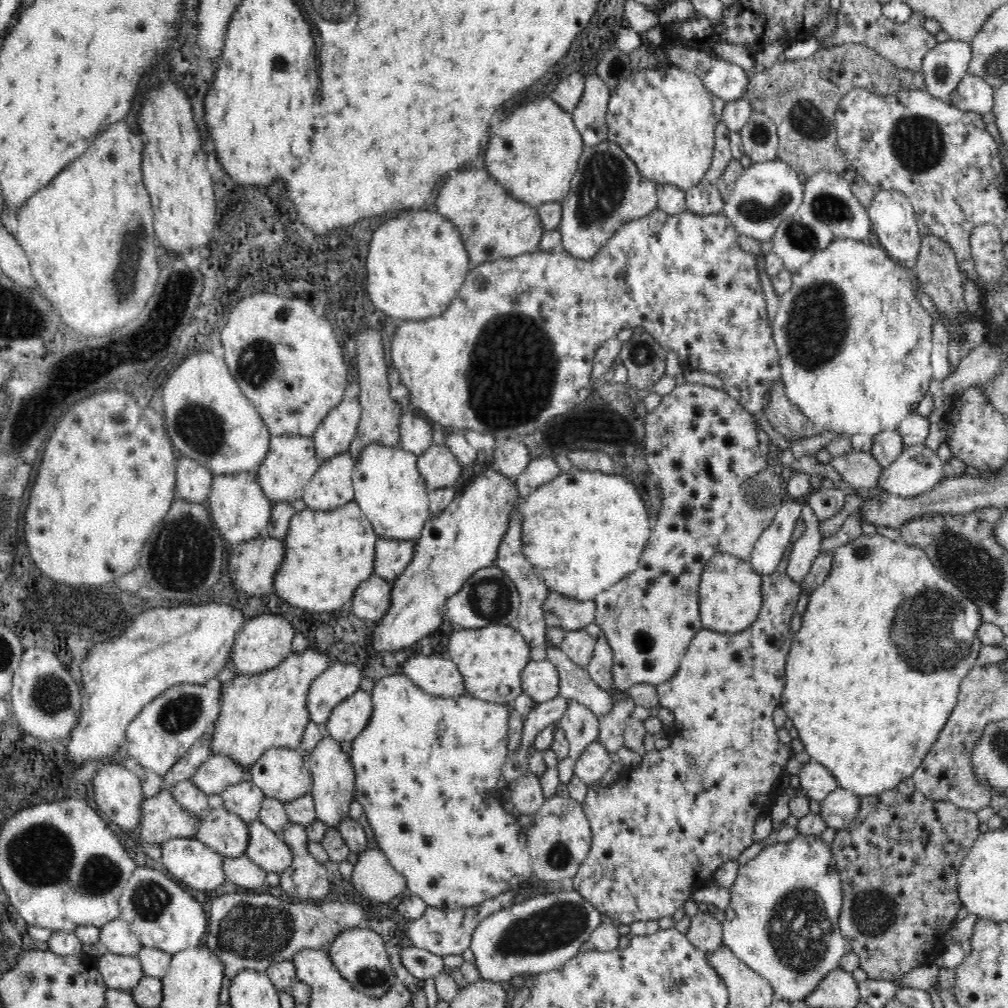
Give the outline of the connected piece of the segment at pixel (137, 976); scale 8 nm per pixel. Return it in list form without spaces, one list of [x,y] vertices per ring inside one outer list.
[[[108,954],[97,959],[97,968],[108,987],[118,990],[132,990],[144,976],[142,964],[136,957]]]

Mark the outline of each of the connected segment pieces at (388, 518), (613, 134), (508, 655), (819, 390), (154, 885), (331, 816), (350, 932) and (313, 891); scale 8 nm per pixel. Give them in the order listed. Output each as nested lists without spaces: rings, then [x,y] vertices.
[[[374,443],[355,463],[352,471],[354,500],[380,539],[416,541],[426,521],[432,517],[428,488],[417,470],[417,458],[418,455],[402,450],[400,445],[385,447]]]
[[[668,64],[656,69],[633,71],[626,80],[610,89],[607,138],[629,156],[645,179],[687,191],[704,179],[712,164],[717,122],[712,109],[712,95],[699,76],[676,66]]]
[[[490,625],[486,628],[454,630],[448,642],[450,660],[456,663],[464,681],[465,692],[474,698],[488,701],[489,703],[513,704],[519,694],[522,694],[520,671],[530,661],[530,649],[524,637],[510,625]]]
[[[834,239],[824,250],[814,256],[797,271],[792,272],[790,290],[779,296],[779,307],[774,317],[773,340],[780,356],[781,380],[786,397],[806,415],[820,432],[831,431],[838,434],[863,434],[874,436],[882,430],[897,430],[897,426],[907,416],[917,413],[923,397],[930,392],[930,384],[934,381],[932,374],[932,316],[922,307],[916,296],[917,283],[913,278],[910,266],[892,260],[883,248],[870,246],[852,239]]]
[[[147,866],[137,867],[129,882],[123,887],[119,901],[119,917],[128,923],[132,932],[138,936],[142,946],[159,948],[174,955],[187,948],[202,944],[201,939],[207,933],[207,926],[206,913],[200,905],[200,900],[196,900],[188,888],[184,888],[174,879],[170,880],[168,877],[166,874],[158,872],[158,866],[156,870]]]
[[[324,732],[323,737],[311,751],[308,767],[312,775],[310,793],[316,806],[317,820],[328,827],[337,828],[342,820],[348,818],[350,804],[355,799],[355,775],[349,762],[349,755],[342,751],[340,742],[336,742]]]
[[[354,927],[337,933],[333,942],[326,948],[326,955],[342,978],[345,978],[357,991],[377,1001],[382,1002],[389,987],[398,982],[388,954],[386,954],[382,936],[371,929]]]
[[[290,822],[281,836],[293,855],[289,869],[279,874],[281,891],[290,898],[307,898],[311,902],[326,897],[330,887],[328,872],[309,854],[305,828]]]

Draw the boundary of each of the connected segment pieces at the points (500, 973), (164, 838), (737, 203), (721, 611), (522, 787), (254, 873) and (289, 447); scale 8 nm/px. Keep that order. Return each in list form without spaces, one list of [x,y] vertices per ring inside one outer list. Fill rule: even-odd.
[[[575,891],[537,895],[521,903],[513,903],[508,908],[497,910],[481,920],[472,931],[469,949],[476,957],[474,962],[477,971],[485,982],[502,984],[506,980],[511,980],[513,976],[550,972],[564,966],[581,951],[582,944],[588,942],[592,932],[599,927],[600,915],[601,912]]]
[[[161,790],[142,801],[141,819],[137,826],[144,842],[162,846],[171,839],[194,838],[200,821],[178,807],[170,790]]]
[[[777,158],[745,168],[734,184],[732,194],[724,202],[723,210],[739,234],[765,243],[771,240],[778,225],[797,211],[802,199],[803,182],[798,173]]]
[[[716,552],[709,557],[702,569],[697,598],[700,618],[705,629],[719,633],[742,632],[753,624],[761,610],[761,575],[752,568],[749,561],[737,559],[728,553]]]
[[[528,772],[512,785],[511,802],[517,815],[534,816],[545,801],[540,787],[540,776]]]
[[[245,855],[239,858],[224,858],[223,871],[229,888],[260,888],[267,883],[267,872]]]
[[[280,435],[269,438],[269,449],[257,468],[257,482],[271,502],[290,503],[302,498],[305,485],[322,464],[315,455],[313,437]]]

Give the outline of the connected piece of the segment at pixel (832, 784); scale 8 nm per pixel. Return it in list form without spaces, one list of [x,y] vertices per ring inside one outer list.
[[[816,761],[802,765],[797,775],[800,780],[799,790],[809,801],[820,802],[838,788],[832,773]]]

